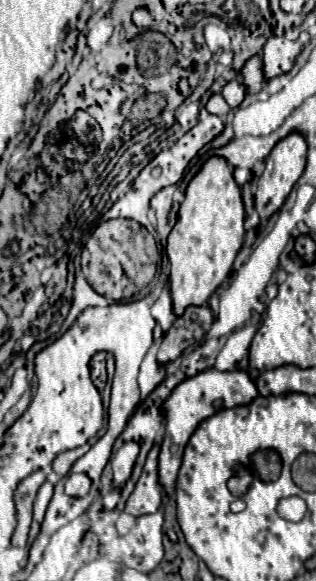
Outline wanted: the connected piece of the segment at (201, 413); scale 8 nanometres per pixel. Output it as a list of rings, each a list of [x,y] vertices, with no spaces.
[[[206,369],[198,373],[192,379],[182,381],[172,395],[164,403],[164,413],[166,413],[166,435],[162,441],[160,457],[158,457],[158,469],[160,469],[160,483],[164,485],[166,493],[174,491],[176,475],[182,463],[184,447],[190,439],[190,435],[196,431],[202,419],[214,415],[220,409],[236,407],[236,405],[248,405],[252,399],[258,397],[256,383],[250,379],[246,371],[218,371],[218,369]]]

